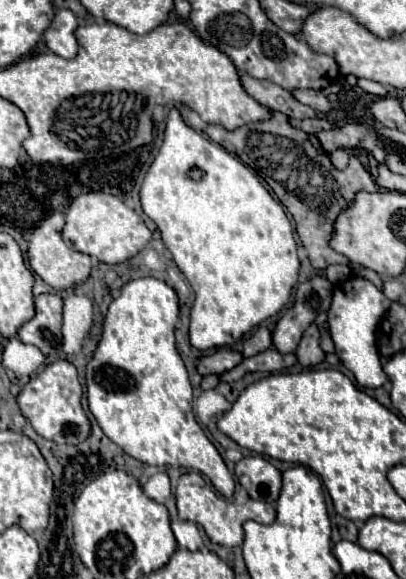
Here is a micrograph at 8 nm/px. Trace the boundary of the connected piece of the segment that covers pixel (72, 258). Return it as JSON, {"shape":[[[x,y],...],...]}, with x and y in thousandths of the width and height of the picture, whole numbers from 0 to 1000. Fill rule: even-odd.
{"shape":[[[148,366],[118,373],[79,404],[79,415],[69,421],[69,446],[74,446],[74,459],[79,466],[128,497],[138,501],[172,501],[192,491],[207,491],[222,477],[227,466],[227,449],[212,439],[182,435],[177,428],[167,428],[167,421],[153,415],[153,394],[158,394],[158,373]]]}

